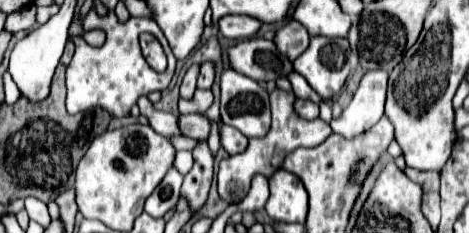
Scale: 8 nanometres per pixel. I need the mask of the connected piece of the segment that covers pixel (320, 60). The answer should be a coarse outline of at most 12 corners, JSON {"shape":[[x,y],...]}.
{"shape":[[312,37],[294,61],[322,99],[350,73],[348,39]]}

